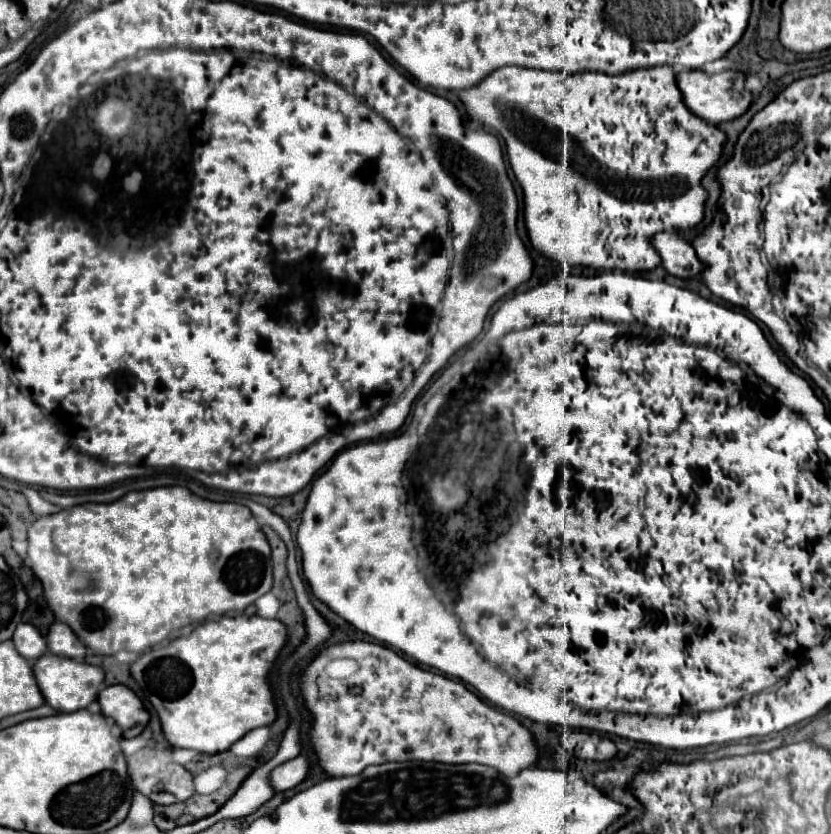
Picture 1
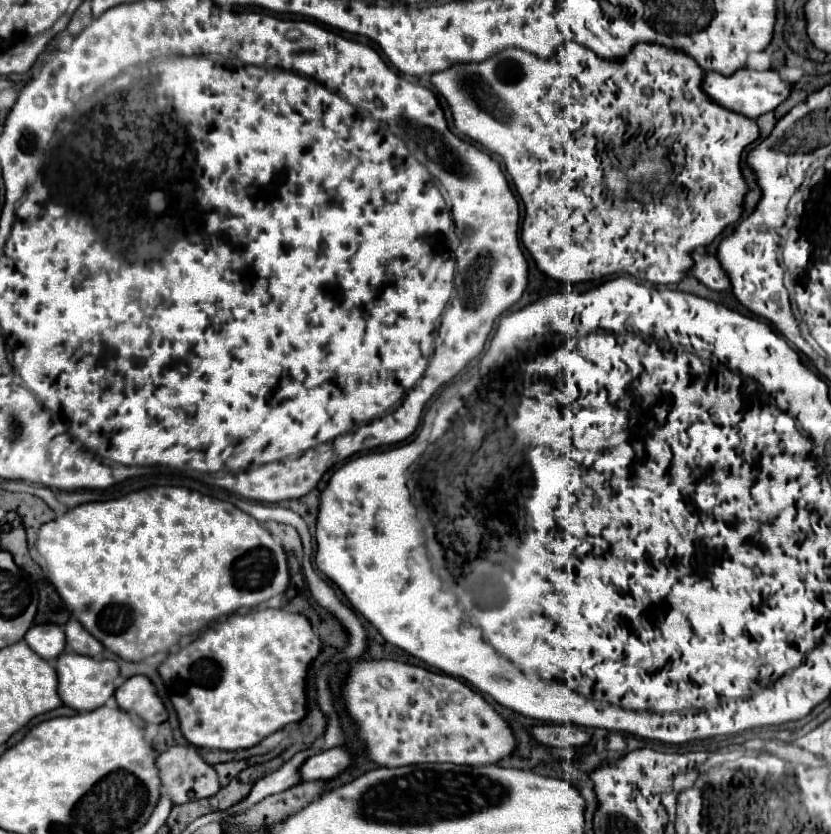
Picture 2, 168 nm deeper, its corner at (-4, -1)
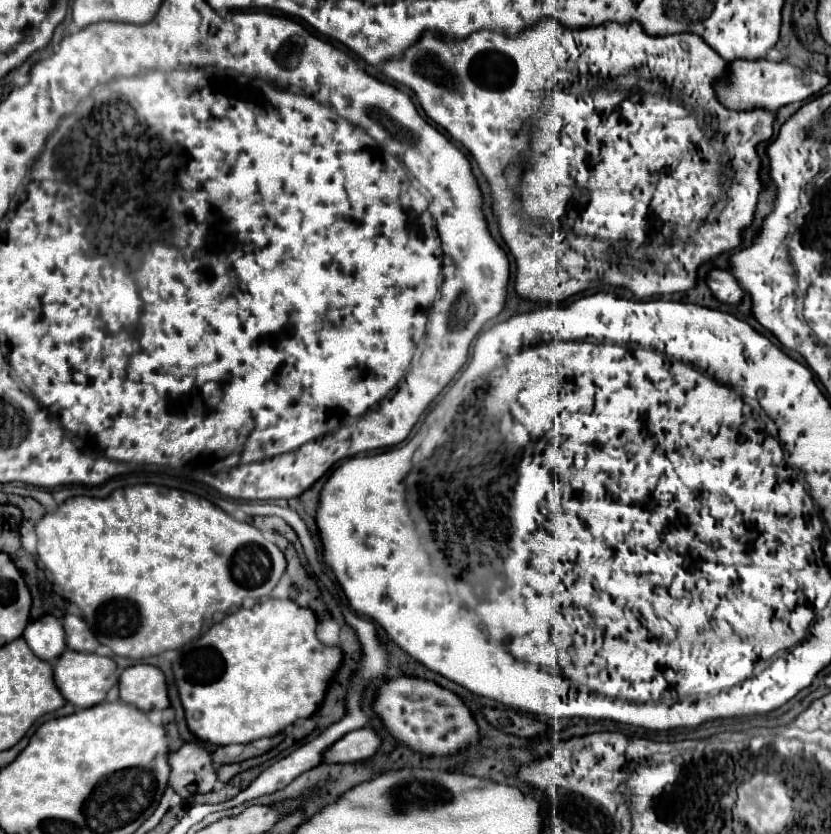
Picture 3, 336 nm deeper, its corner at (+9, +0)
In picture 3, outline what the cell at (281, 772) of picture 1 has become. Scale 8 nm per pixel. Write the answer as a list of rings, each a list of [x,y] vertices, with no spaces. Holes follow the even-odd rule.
[[[357,729],[335,741],[335,745],[323,751],[323,763],[355,763],[369,759],[381,739],[373,729]]]

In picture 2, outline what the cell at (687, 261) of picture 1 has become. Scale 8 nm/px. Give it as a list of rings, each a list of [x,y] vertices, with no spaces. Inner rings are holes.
[[[694,254],[694,270],[692,276],[696,276],[702,284],[706,284],[710,290],[730,290],[730,278],[724,272],[722,264],[718,262],[718,258],[708,256],[708,254]]]

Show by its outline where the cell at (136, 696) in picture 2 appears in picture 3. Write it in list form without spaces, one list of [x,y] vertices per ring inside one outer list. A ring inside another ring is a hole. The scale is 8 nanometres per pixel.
[[[153,665],[127,667],[119,677],[119,699],[145,713],[169,707],[163,673]]]

